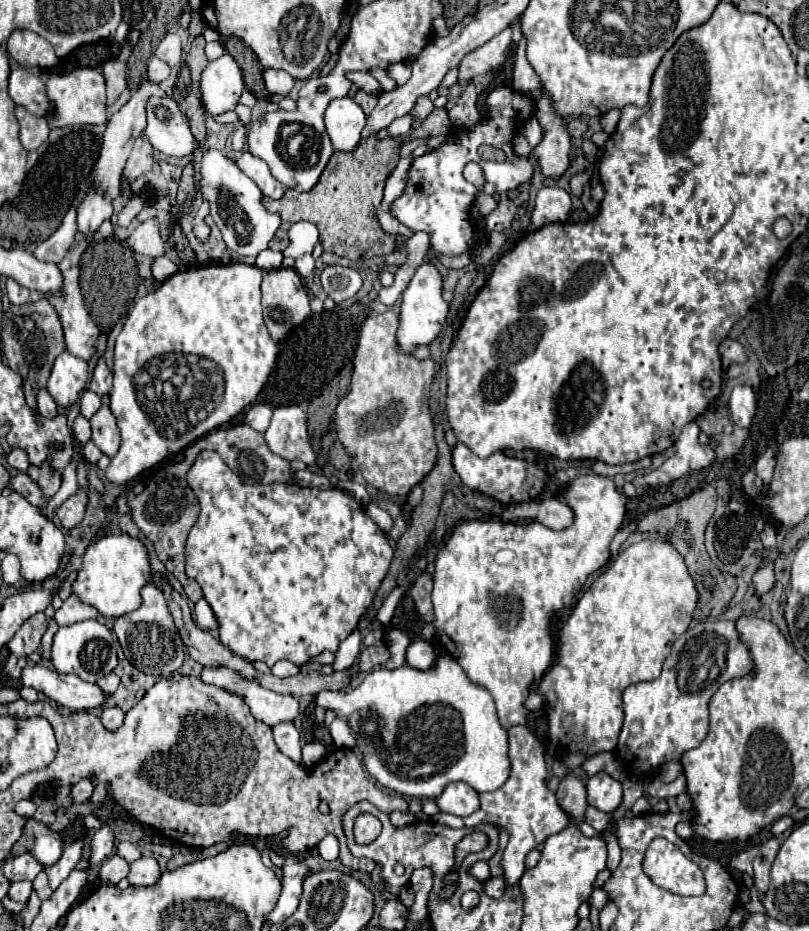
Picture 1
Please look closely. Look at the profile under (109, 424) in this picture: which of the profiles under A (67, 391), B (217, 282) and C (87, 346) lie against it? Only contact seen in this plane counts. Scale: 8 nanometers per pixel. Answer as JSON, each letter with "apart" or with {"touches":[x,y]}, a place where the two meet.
{"A":"apart","B":{"touches":[118,429]},"C":"apart"}

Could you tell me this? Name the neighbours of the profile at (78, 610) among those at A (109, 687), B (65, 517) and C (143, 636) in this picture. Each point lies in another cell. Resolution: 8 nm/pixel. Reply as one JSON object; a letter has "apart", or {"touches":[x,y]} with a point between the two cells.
{"A":"apart","B":"apart","C":"apart"}

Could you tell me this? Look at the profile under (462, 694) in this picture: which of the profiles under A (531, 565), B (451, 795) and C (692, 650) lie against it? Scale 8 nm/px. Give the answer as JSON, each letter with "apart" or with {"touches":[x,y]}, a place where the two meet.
{"A":{"touches":[479,686]},"B":{"touches":[460,781]},"C":"apart"}

